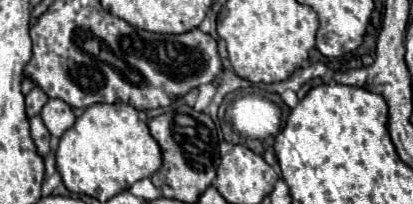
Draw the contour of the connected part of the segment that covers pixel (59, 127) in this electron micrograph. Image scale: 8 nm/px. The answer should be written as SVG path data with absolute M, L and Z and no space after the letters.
M49 99L41 111L41 119L53 137L61 137L75 123L75 115L65 101Z

